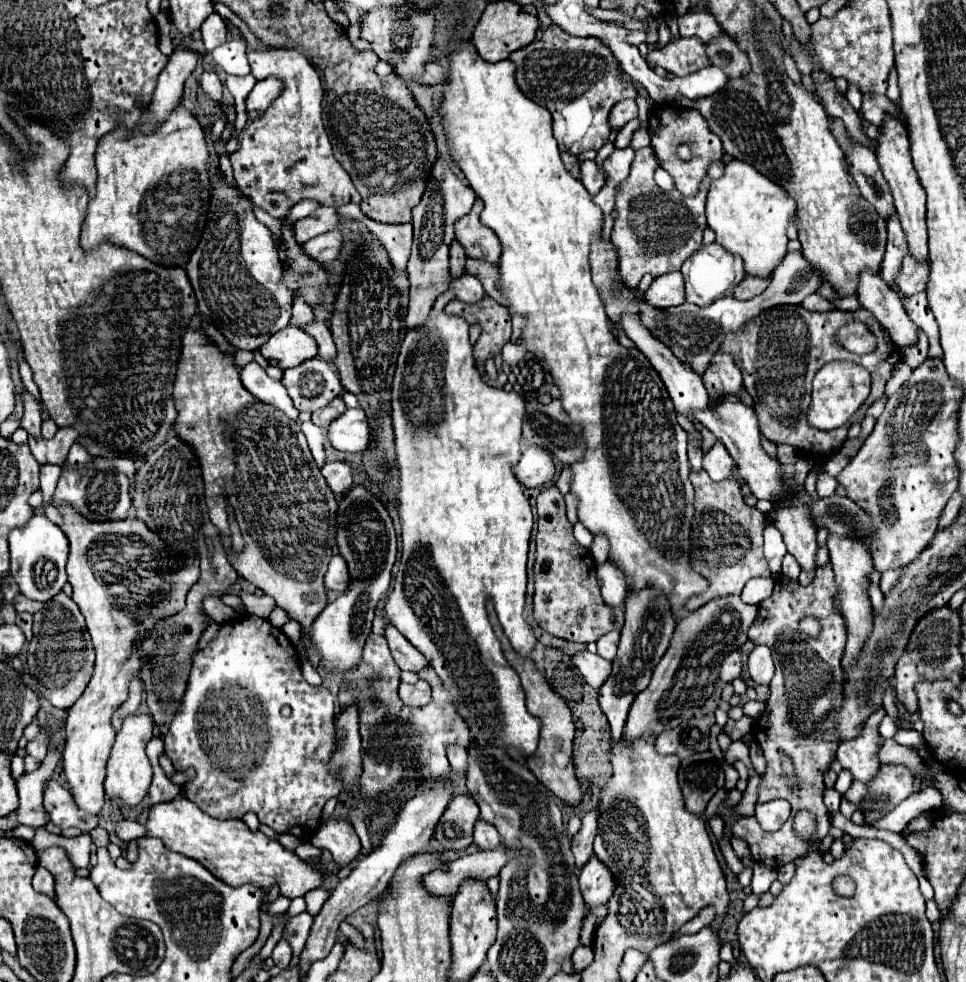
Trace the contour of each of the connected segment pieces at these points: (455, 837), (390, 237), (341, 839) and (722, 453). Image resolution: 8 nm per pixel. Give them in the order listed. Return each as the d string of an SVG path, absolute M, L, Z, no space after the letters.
M455 796L443 812L435 840L445 850L463 850L473 844L473 824L479 818L479 808L471 796Z
M371 220L369 230L381 246L391 256L391 266L395 266L399 272L405 272L405 264L411 252L411 238L413 238L413 226L407 224L381 224Z
M327 820L311 838L311 844L317 848L327 848L333 854L333 860L339 868L353 862L361 852L359 836L353 826L345 820Z
M715 442L715 446L703 456L703 468L713 480L725 480L733 474L735 462L723 442Z

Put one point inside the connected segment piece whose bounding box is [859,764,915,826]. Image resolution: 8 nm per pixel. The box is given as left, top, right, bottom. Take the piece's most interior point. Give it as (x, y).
(894, 783)

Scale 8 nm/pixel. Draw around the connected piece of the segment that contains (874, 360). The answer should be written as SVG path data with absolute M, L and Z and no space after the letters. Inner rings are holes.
M795 304L763 310L753 322L747 322L735 334L729 334L721 344L721 352L731 354L735 364L743 372L743 384L749 396L753 398L753 408L757 410L763 436L777 446L787 444L801 452L809 452L815 458L817 456L831 458L833 454L837 454L843 448L843 442L847 440L847 432L851 426L849 422L833 432L821 432L809 426L807 410L809 410L809 396L811 396L811 380L817 374L817 370L833 360L859 362L863 368L869 370L873 380L871 394L869 394L869 404L871 404L883 394L885 382L891 378L893 364L899 358L897 350L883 340L883 330L879 322L865 308L857 312L841 312L841 310L809 312L803 306L795 306ZM855 320L867 324L869 330L875 334L877 348L873 354L863 354L863 356L851 354L849 350L841 348L841 344L835 340L837 330L843 324Z

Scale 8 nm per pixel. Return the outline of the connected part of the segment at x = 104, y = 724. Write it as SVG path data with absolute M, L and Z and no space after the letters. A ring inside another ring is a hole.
M43 502L43 506L45 506L45 516L65 532L65 536L71 544L69 562L67 562L69 584L73 586L71 598L79 606L81 614L85 616L87 630L93 638L93 646L97 652L93 678L87 684L81 698L67 712L65 746L63 746L63 772L65 772L65 778L69 782L71 794L73 794L79 810L89 812L89 814L99 814L105 804L105 790L103 790L105 764L107 764L113 740L115 740L115 730L111 726L111 714L127 698L127 684L131 678L137 676L139 666L141 666L139 654L133 646L137 640L147 636L145 630L151 630L155 622L183 610L185 594L199 578L199 560L195 560L191 566L185 566L173 552L167 550L163 540L157 534L151 534L151 530L139 520L125 518L125 520L117 520L117 522L95 524L95 522L87 522L83 516L79 516L75 510L71 510L71 506L67 506L67 504L57 506L53 502L47 502L47 504ZM99 550L101 552L109 550L109 570L101 570L97 566L103 560L97 554Z

